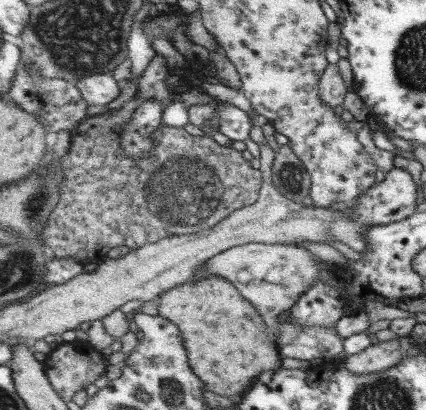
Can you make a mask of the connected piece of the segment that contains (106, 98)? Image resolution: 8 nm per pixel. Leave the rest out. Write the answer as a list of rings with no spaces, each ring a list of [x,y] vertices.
[[[98,74],[82,78],[78,86],[91,105],[108,105],[122,95],[122,87],[112,74]]]

